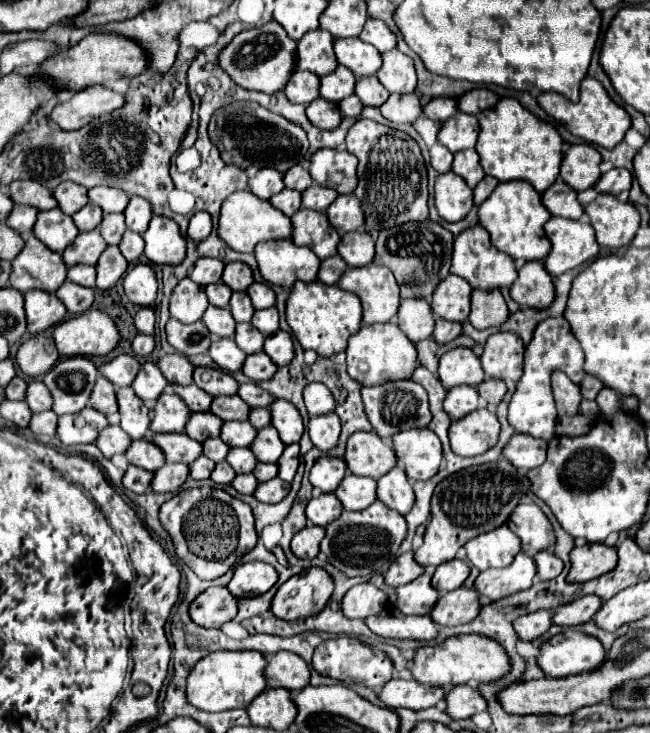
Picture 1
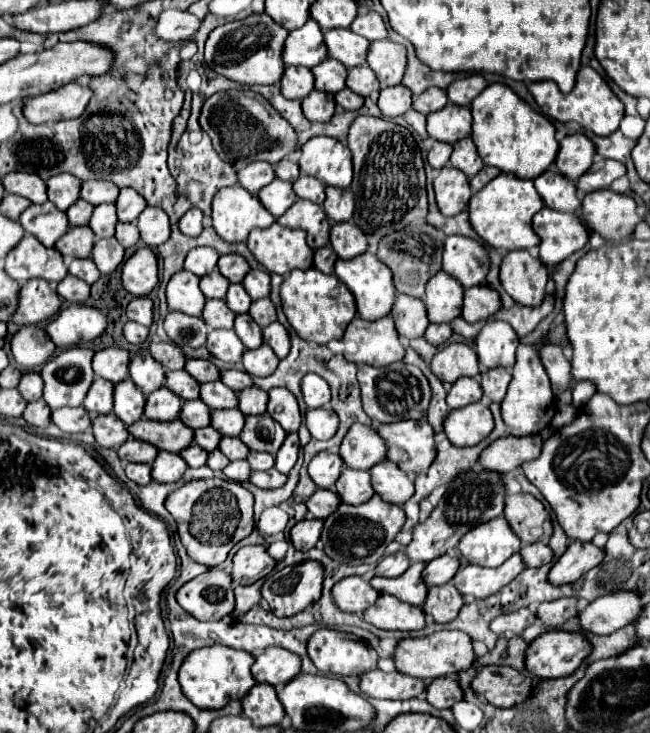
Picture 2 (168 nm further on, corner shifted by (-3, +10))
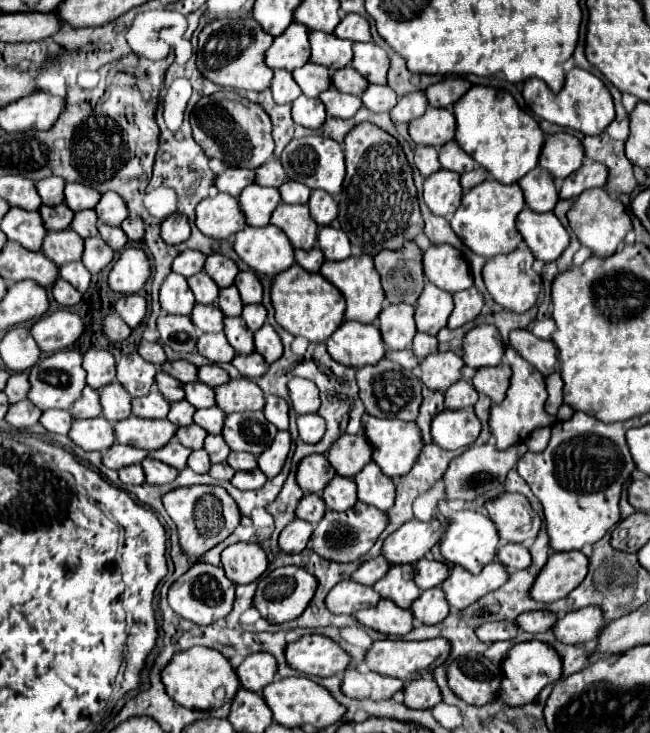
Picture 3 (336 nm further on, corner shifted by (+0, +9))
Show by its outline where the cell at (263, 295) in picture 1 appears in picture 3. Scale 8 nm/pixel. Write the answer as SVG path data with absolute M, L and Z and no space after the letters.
M240 272L236 276L234 284L236 284L244 304L258 304L258 302L262 302L262 284L256 278L254 272Z

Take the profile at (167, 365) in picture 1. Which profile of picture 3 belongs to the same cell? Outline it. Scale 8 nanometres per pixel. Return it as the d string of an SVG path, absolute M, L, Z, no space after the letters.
M142 340L140 346L138 346L138 354L140 354L144 360L152 362L154 366L158 366L158 368L160 368L162 362L166 362L166 354L164 354L164 350L162 350L160 344L152 344L152 342Z

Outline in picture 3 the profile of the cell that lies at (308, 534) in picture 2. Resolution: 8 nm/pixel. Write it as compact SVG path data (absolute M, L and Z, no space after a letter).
M294 520L280 532L278 548L286 554L300 554L300 550L306 548L310 536L312 536L312 526L304 520Z

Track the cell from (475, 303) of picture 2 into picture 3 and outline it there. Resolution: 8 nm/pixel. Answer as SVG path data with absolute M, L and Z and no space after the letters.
M474 286L468 288L468 290L456 292L452 296L454 296L454 310L448 318L448 328L458 328L466 322L472 322L484 306L484 298Z

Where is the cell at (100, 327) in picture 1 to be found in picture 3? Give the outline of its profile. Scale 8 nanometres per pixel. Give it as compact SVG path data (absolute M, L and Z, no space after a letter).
M56 310L50 316L42 316L30 328L30 334L34 336L40 352L46 354L72 346L82 332L84 332L84 324L80 316L68 310Z

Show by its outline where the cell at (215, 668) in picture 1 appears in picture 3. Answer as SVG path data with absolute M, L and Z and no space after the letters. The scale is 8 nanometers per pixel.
M190 648L174 654L172 660L160 672L160 678L166 688L166 694L174 702L192 710L220 708L222 704L230 702L236 690L240 688L240 682L236 680L236 672L230 666L230 662L218 650L212 650L212 648Z

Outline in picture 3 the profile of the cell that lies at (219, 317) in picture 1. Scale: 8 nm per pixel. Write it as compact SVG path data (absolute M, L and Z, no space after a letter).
M196 304L192 314L190 314L192 324L200 332L222 332L222 320L224 316L220 314L220 308L216 304Z

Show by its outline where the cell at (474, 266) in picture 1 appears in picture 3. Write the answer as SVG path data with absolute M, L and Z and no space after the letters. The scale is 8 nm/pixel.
M450 244L430 246L422 256L424 276L444 292L458 292L472 286L468 264Z

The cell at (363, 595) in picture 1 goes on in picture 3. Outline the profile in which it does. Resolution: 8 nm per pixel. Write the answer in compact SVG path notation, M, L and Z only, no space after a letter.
M352 580L338 582L326 596L326 608L332 614L356 614L356 610L372 608L380 600L380 594L372 586L364 586Z

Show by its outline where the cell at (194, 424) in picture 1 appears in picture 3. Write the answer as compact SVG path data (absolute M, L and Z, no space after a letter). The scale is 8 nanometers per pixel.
M178 400L178 402L170 402L170 412L168 412L168 420L176 426L188 426L192 424L192 414L196 412L196 408L186 402L186 400Z

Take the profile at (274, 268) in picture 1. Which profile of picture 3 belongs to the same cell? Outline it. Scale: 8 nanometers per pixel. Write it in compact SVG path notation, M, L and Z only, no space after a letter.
M272 224L264 228L246 226L234 234L232 248L254 272L266 276L276 276L294 264L292 244L284 238L284 232Z

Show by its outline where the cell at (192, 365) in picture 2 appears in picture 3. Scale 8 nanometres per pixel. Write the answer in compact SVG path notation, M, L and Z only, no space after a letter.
M176 360L176 362L164 362L162 370L170 376L174 376L180 382L194 382L196 380L196 366L186 362L186 360Z

